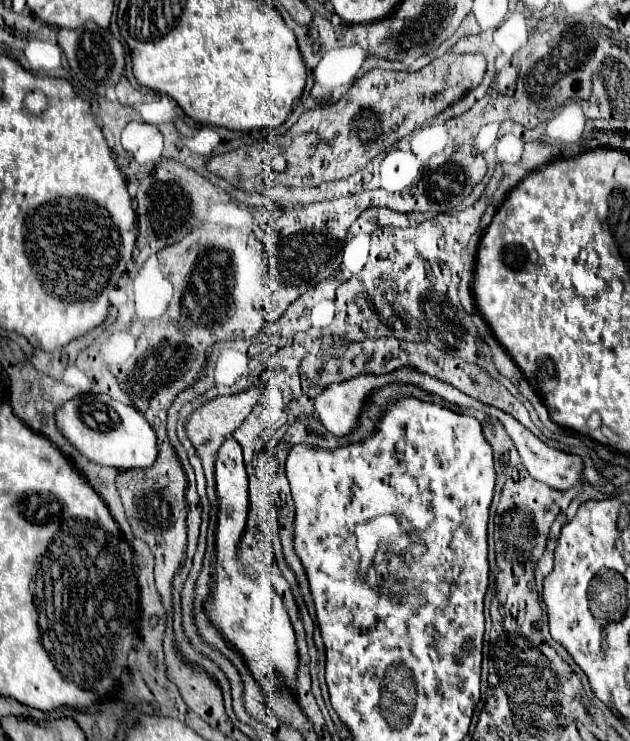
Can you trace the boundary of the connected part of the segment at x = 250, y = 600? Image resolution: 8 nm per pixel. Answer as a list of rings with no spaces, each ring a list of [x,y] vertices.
[[[229,438],[215,460],[215,484],[219,496],[219,516],[215,534],[215,584],[209,600],[205,602],[205,614],[209,622],[223,634],[227,644],[243,658],[253,680],[261,682],[261,676],[269,676],[269,688],[273,694],[287,694],[297,698],[297,672],[299,654],[295,642],[295,630],[283,600],[275,592],[269,580],[253,580],[245,576],[243,568],[235,562],[237,542],[243,536],[247,510],[249,510],[249,482],[243,462],[243,452],[237,440]]]

